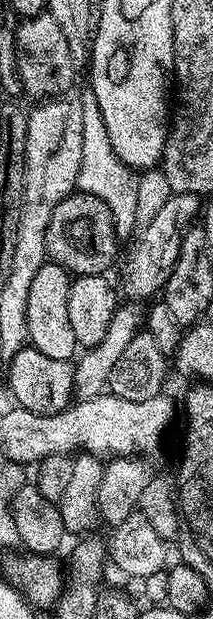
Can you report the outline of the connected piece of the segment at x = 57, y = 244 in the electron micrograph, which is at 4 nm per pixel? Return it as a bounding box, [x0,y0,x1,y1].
[46,191,116,276]

